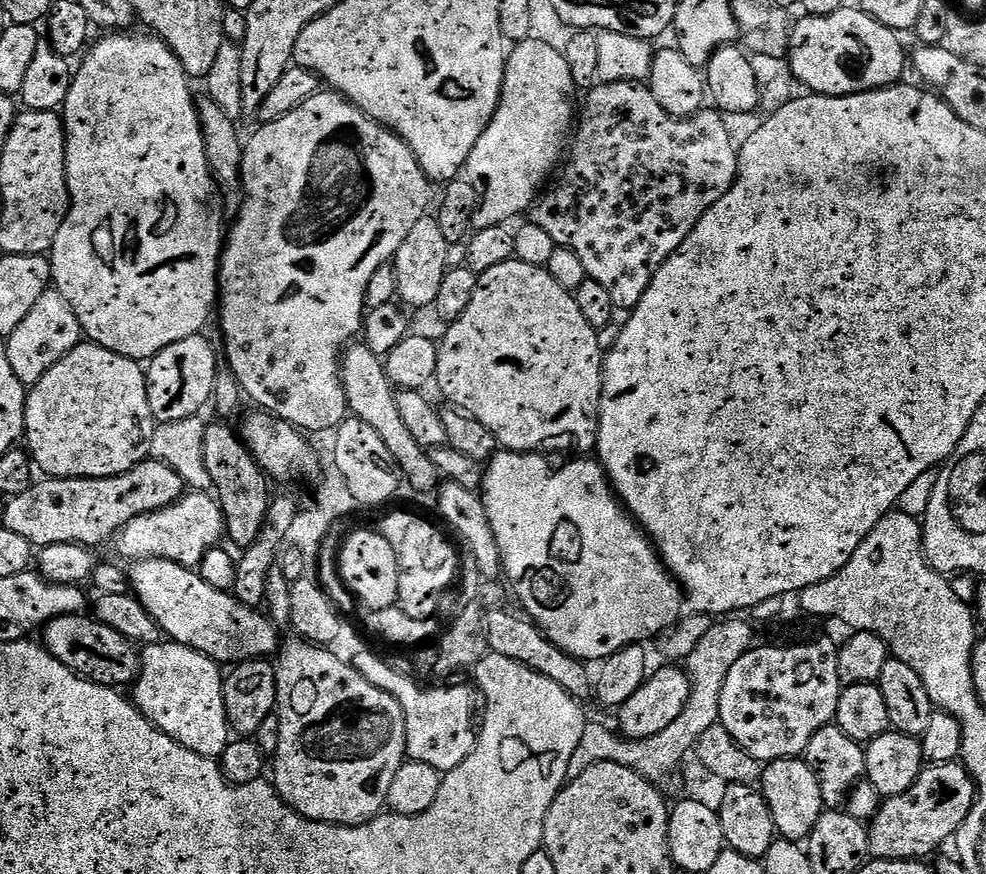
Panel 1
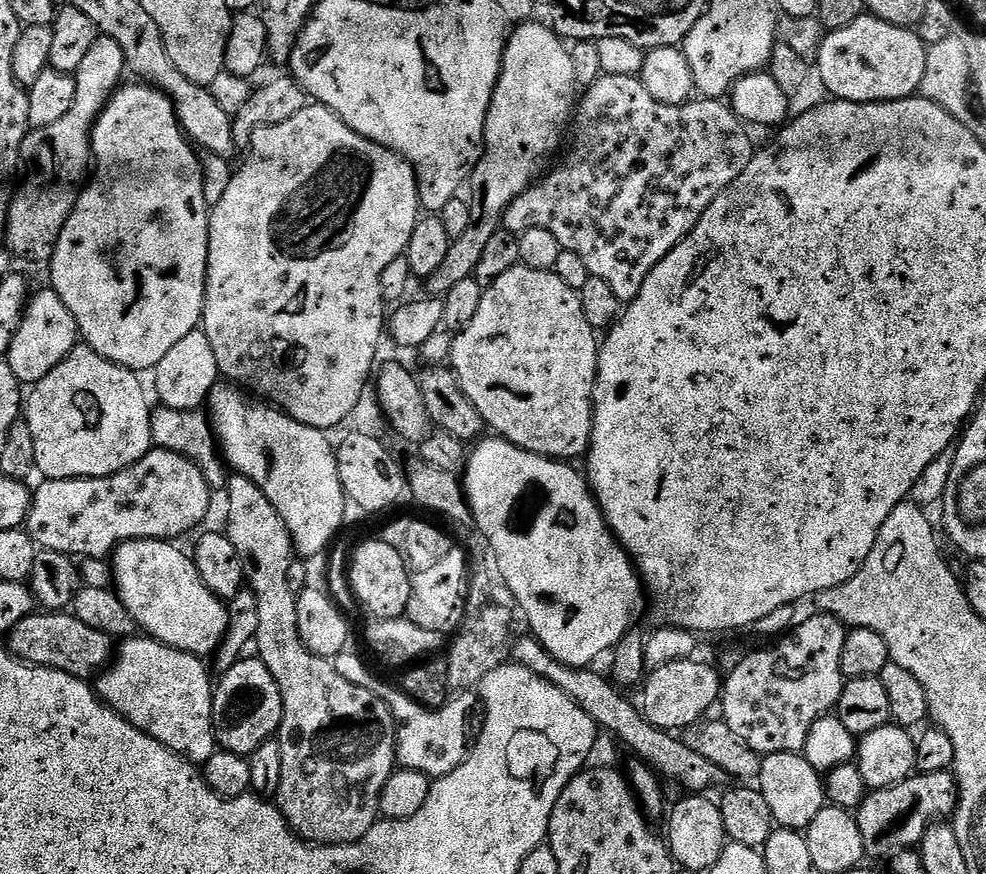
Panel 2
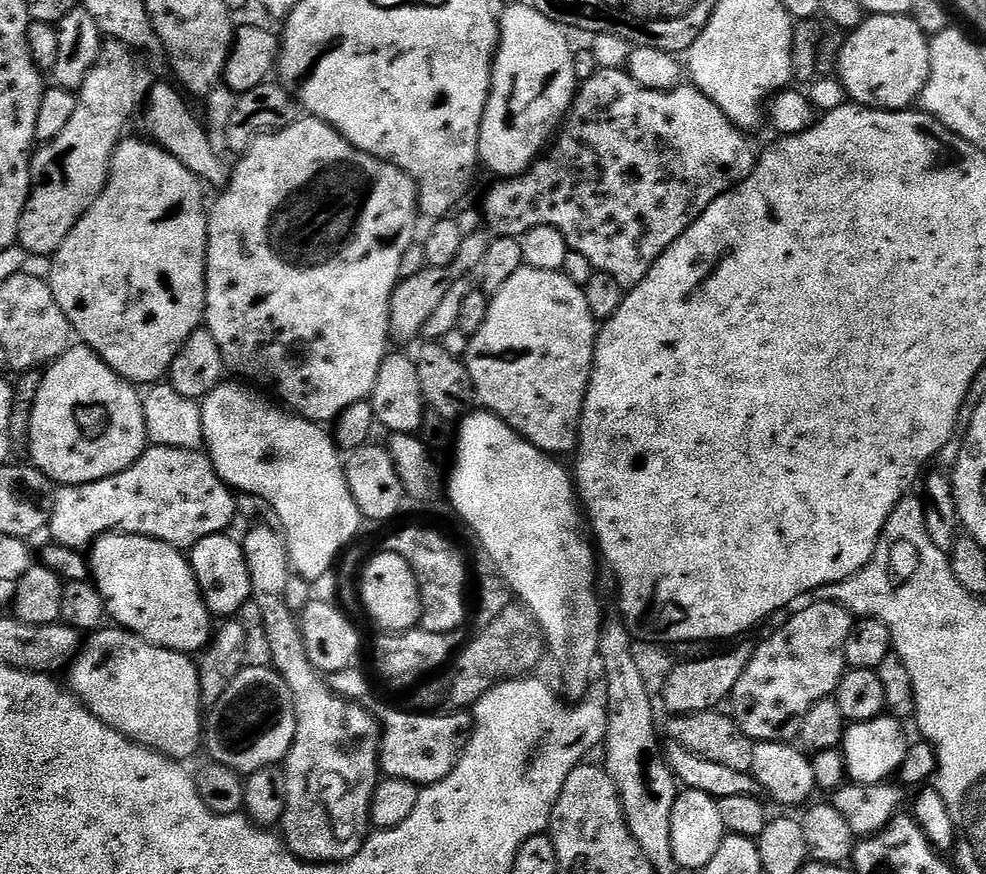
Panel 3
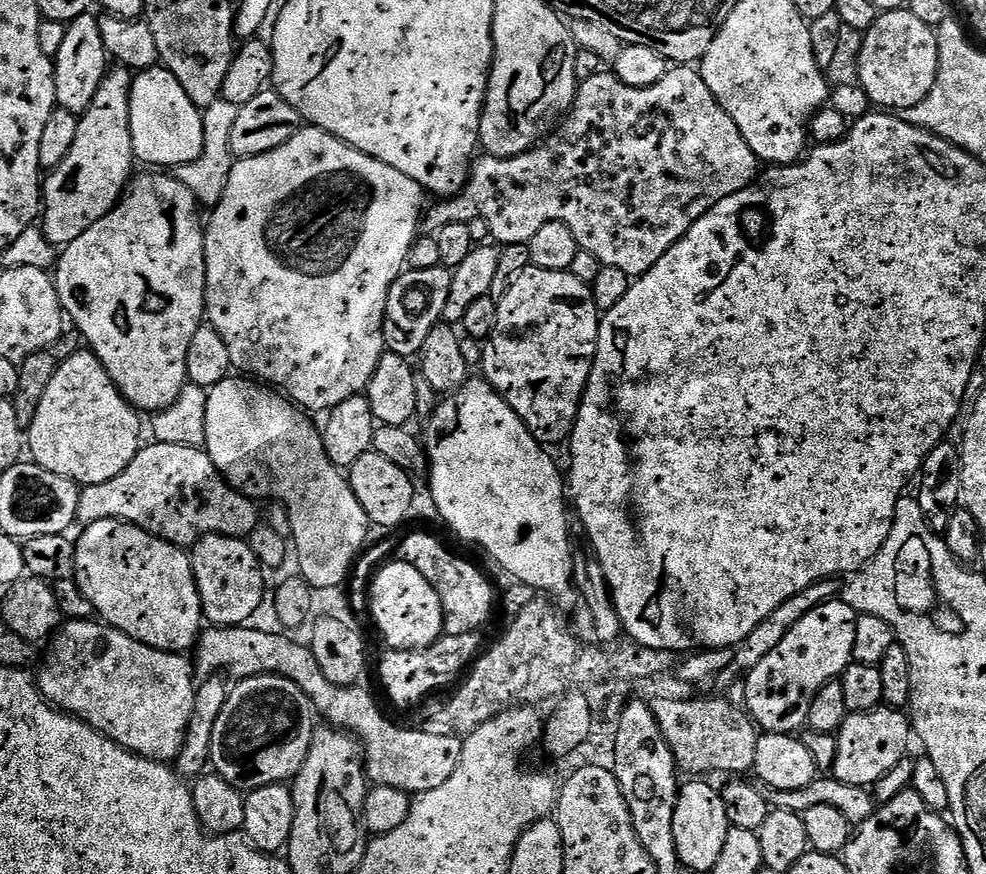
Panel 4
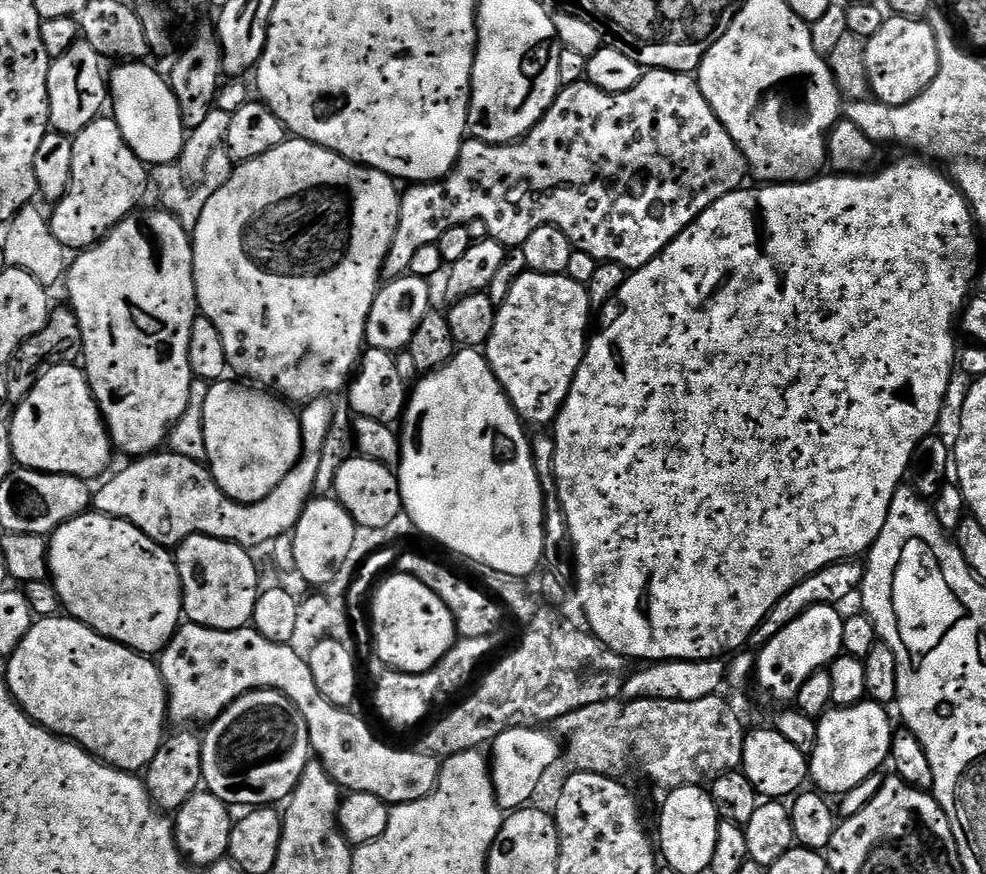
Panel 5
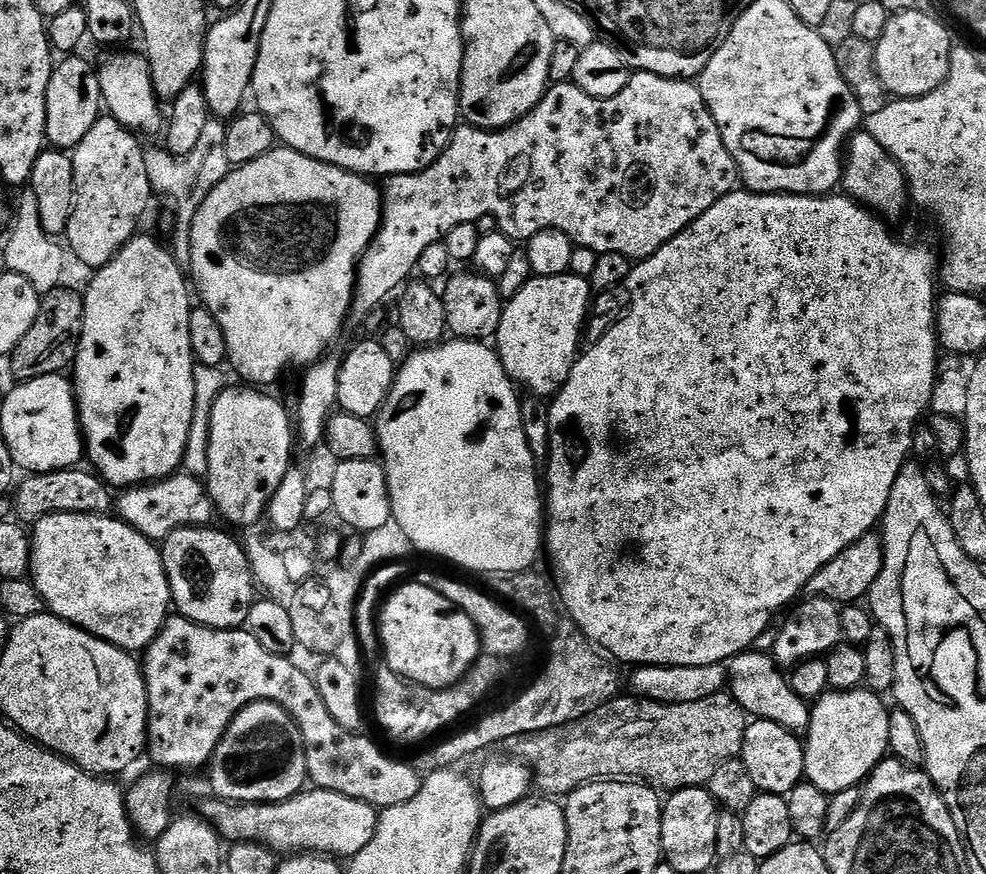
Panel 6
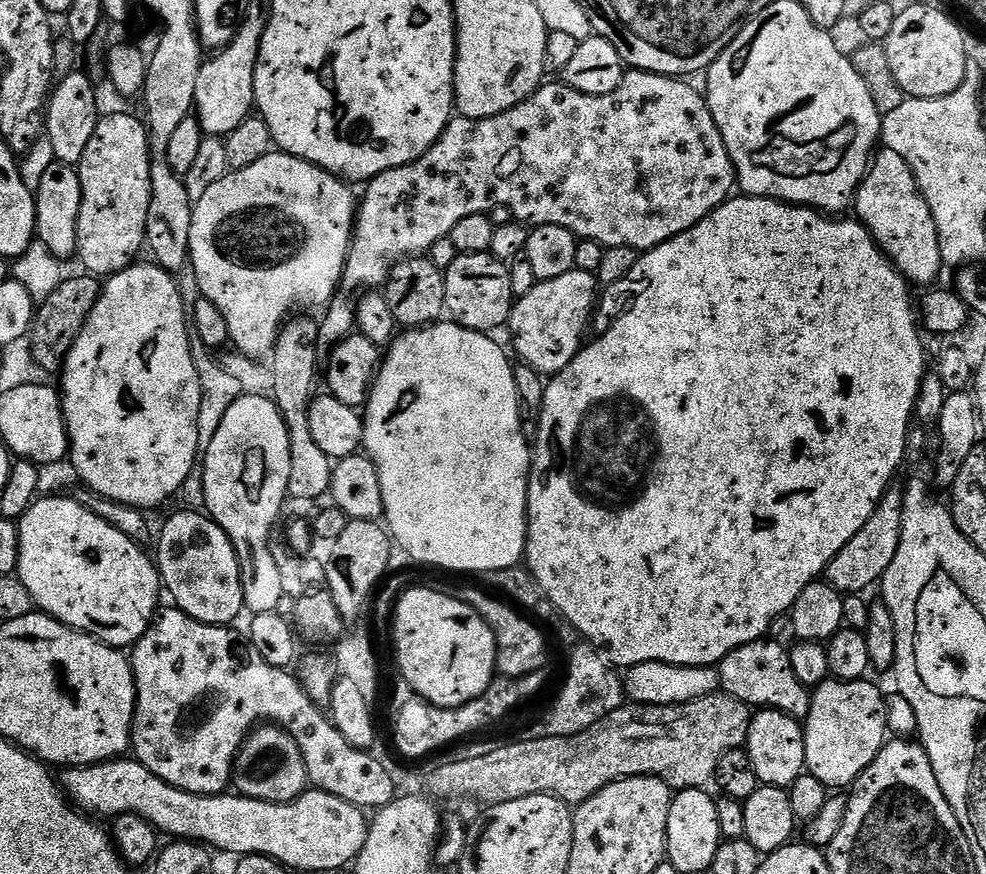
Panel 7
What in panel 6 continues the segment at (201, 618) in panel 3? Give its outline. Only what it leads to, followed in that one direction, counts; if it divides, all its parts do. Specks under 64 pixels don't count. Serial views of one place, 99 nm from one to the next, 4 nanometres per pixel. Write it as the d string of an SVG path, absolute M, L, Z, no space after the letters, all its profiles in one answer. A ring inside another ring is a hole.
M55 512L35 521L31 529L32 570L30 579L42 594L45 609L51 615L70 621L74 626L110 642L126 652L140 654L163 630L173 607L172 591L160 548L138 530L112 514Z

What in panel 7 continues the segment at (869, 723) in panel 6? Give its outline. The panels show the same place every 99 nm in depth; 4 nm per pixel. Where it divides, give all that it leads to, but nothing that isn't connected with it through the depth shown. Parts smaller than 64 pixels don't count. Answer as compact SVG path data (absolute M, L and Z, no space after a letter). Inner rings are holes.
M829 678L811 693L808 715L802 720L804 766L807 775L829 789L853 784L886 743L886 705L880 701L879 690L868 683Z

